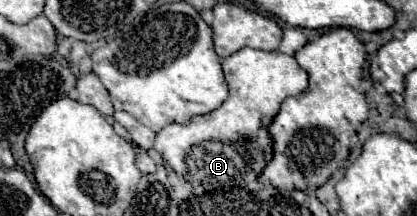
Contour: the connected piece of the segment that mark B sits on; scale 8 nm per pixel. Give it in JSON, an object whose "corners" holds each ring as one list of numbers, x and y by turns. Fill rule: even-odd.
{"corners":[[246,47,226,57,222,67,230,87,228,99,208,115,166,125,154,141,154,149,170,163,176,175,184,183,194,185,194,195,254,183,272,157,274,139,268,127,278,115,280,103,288,95,298,95,308,87,308,73,296,63,296,57,280,51]]}

